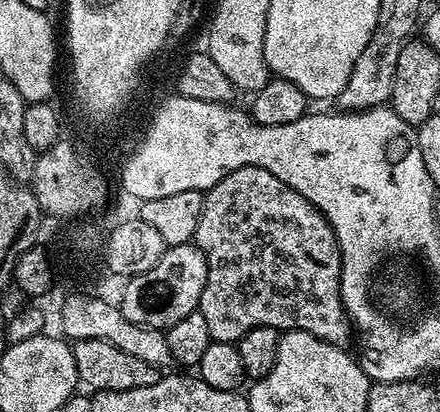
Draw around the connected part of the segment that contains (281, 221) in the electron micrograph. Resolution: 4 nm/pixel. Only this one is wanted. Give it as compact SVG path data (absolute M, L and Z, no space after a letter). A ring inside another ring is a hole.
M241 167L235 171L228 171L216 185L209 187L202 201L200 225L196 225L193 242L204 253L208 265L208 277L204 281L204 293L200 293L197 311L208 324L208 333L213 342L237 344L238 339L244 337L244 333L248 333L248 329L257 327L271 327L280 333L287 331L312 333L325 343L346 345L349 339L351 342L352 324L346 313L346 307L342 303L342 250L338 248L334 230L330 227L328 220L303 195L296 193L296 189L284 185L284 181L280 181L280 177L272 177L272 173L268 173L268 169Z

